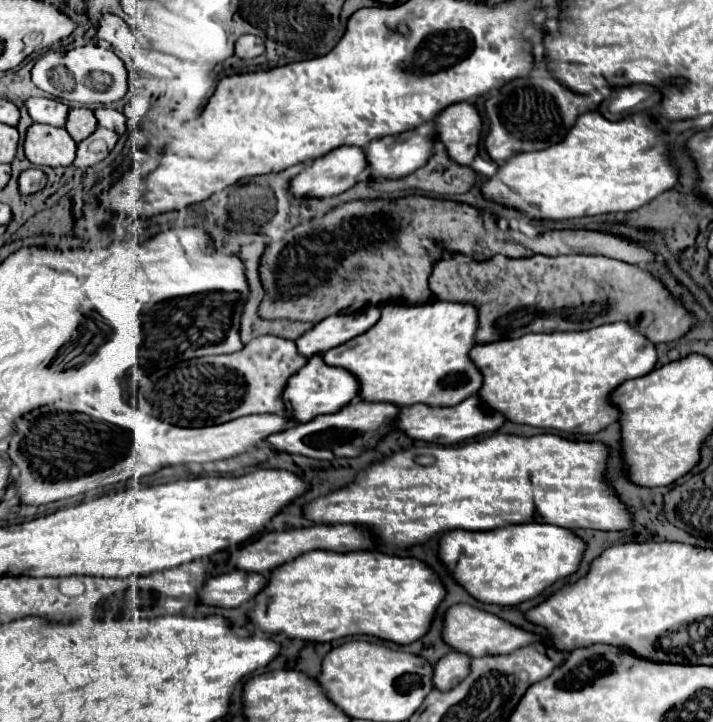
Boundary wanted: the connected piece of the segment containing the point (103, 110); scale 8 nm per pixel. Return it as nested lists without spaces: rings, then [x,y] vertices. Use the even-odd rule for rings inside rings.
[[[98,107],[94,111],[94,115],[96,115],[100,127],[112,129],[118,135],[126,133],[126,115],[122,111],[116,111],[116,109],[110,109],[110,107]]]

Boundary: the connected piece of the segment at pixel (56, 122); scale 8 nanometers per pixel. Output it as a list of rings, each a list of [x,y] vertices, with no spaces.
[[[28,99],[26,101],[28,113],[36,123],[46,123],[54,127],[64,127],[66,125],[66,113],[70,107],[66,103],[60,103],[56,99]]]

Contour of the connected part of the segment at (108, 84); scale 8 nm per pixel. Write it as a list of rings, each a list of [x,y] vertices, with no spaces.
[[[84,45],[66,53],[48,51],[36,61],[32,81],[36,87],[58,99],[78,103],[114,103],[128,91],[128,71],[122,59],[114,51],[98,45]]]

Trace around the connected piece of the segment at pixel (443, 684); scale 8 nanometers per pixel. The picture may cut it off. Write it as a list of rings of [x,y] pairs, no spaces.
[[[446,653],[436,665],[434,665],[434,687],[436,689],[452,689],[462,679],[466,679],[466,673],[470,673],[470,657],[462,657],[462,653]]]

